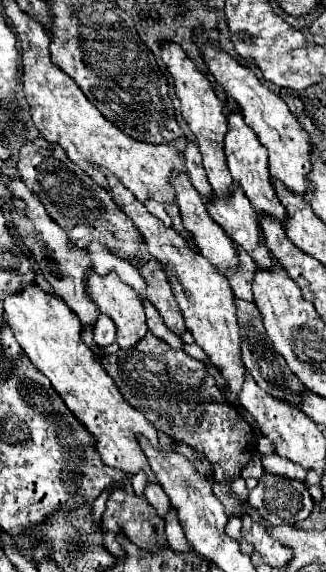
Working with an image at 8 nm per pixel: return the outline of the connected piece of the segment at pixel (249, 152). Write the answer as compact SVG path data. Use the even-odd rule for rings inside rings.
M233 111L229 115L229 131L225 135L225 157L227 157L227 167L229 167L233 181L239 183L243 193L249 197L251 205L259 213L265 213L265 215L285 223L287 211L275 197L275 189L271 185L271 177L269 177L269 169L267 169L267 149L263 149L263 145L259 145L259 139L255 137L255 133L251 133L251 129L247 127L247 123L243 121L239 111Z

